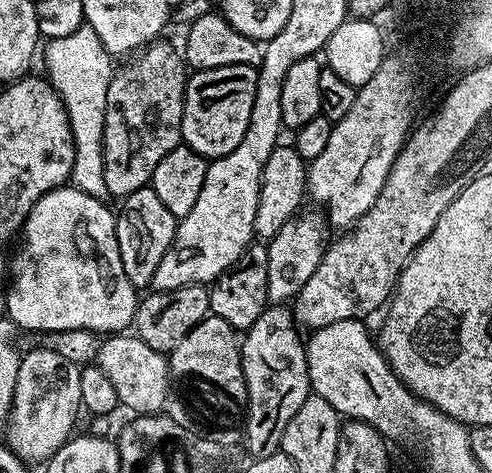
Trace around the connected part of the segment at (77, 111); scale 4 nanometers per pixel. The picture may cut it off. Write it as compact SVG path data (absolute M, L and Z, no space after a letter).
M86 23L69 35L48 40L41 49L41 61L47 68L46 80L63 101L67 122L75 144L75 162L71 168L71 181L75 188L100 199L108 196L103 166L103 128L105 127L105 103L109 95L109 83L113 72L113 58L97 39L97 31Z

